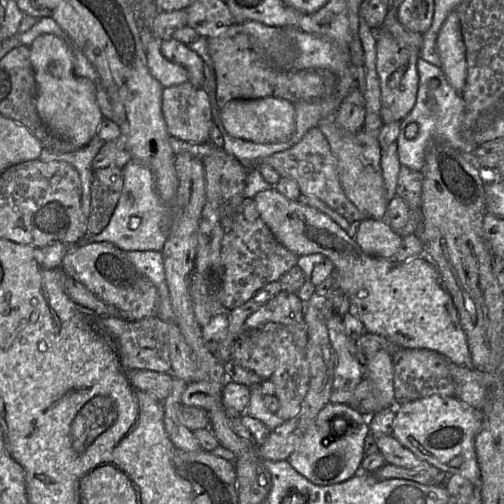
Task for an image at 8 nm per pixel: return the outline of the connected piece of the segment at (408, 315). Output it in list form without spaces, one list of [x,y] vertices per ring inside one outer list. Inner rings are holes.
[[[274,188],[257,193],[253,200],[263,222],[274,237],[299,257],[319,253],[329,258],[335,272],[345,281],[353,311],[362,321],[367,332],[381,335],[401,348],[429,349],[439,352],[449,361],[471,367],[470,351],[465,332],[451,296],[441,283],[436,266],[426,257],[417,256],[398,261],[365,253],[348,233],[319,210],[290,200]]]

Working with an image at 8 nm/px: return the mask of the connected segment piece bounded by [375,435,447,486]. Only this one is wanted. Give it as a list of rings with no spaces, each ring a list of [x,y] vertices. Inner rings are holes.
[[[393,435],[375,436],[375,441],[386,463],[405,468],[425,470],[438,481],[438,484],[445,486],[447,479],[445,472],[415,456],[409,449],[399,443]]]

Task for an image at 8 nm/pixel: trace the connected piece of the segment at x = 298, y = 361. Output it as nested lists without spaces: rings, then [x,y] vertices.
[[[279,292],[266,304],[251,314],[243,324],[232,346],[231,360],[237,365],[250,370],[275,386],[275,395],[279,409],[275,414],[284,421],[296,416],[301,408],[310,383],[310,365],[306,358],[308,342],[307,327],[304,323],[304,302],[295,293]]]

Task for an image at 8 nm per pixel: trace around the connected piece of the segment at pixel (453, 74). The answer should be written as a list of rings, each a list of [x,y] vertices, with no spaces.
[[[457,9],[449,13],[441,26],[436,48],[441,69],[449,84],[461,94],[467,79],[466,46]]]

